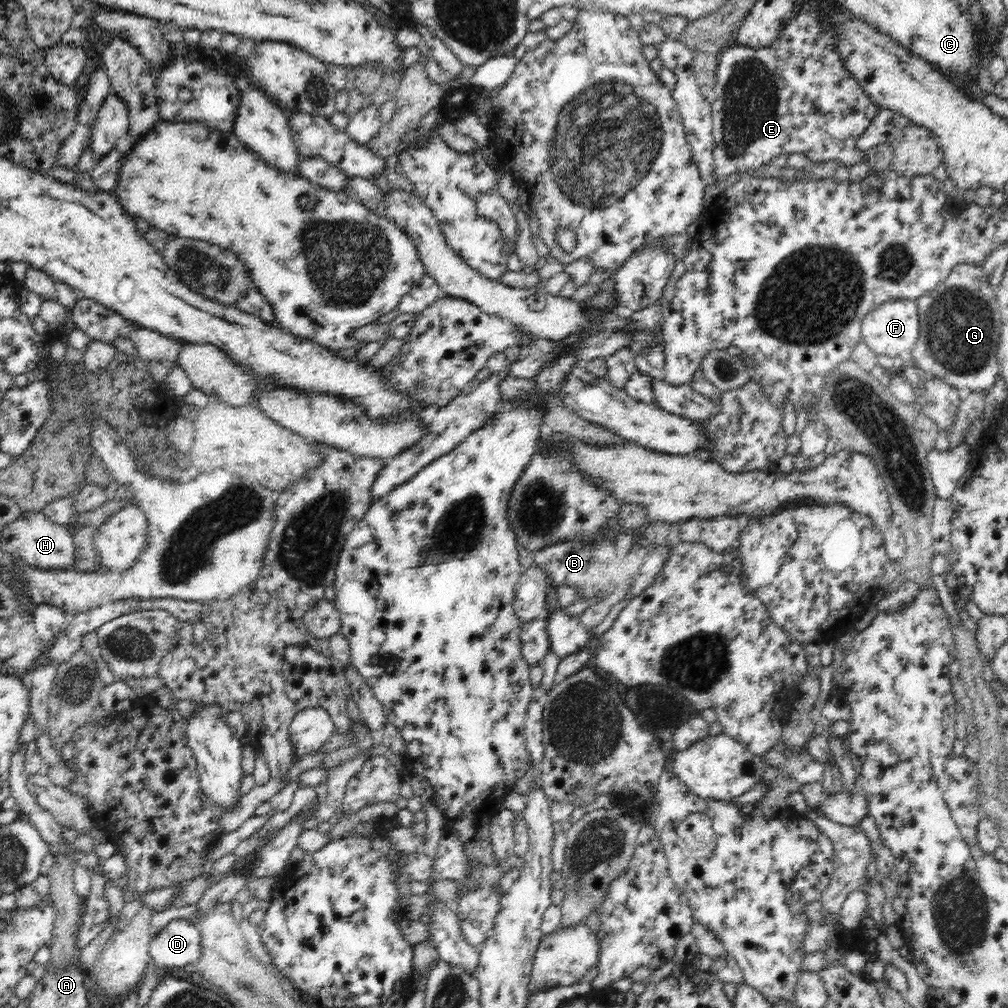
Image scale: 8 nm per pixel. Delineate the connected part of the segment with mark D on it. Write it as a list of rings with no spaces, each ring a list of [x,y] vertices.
[[[184,918],[171,920],[150,938],[151,963],[158,969],[192,967],[200,956],[200,931],[198,924]]]

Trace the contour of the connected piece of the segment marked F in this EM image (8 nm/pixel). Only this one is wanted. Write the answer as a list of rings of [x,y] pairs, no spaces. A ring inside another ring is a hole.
[[[896,299],[882,303],[861,320],[860,333],[862,340],[877,359],[881,359],[890,366],[895,365],[896,362],[909,356],[920,336],[917,301]]]

